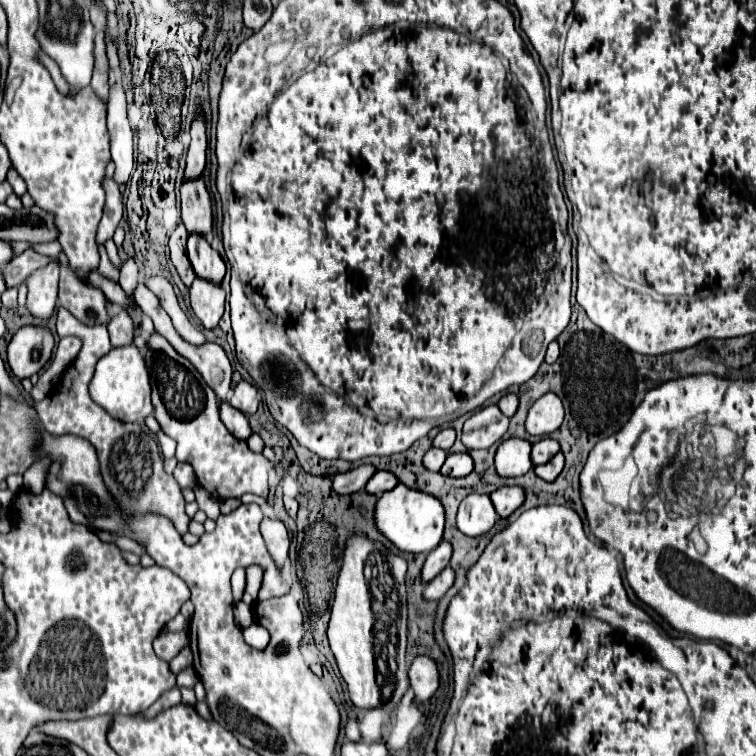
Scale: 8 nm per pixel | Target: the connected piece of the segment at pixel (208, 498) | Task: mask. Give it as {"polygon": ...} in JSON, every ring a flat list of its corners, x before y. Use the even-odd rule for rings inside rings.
{"polygon":[[200,484,194,486,194,492,196,492,196,502,198,502,200,510,204,510,208,514,208,518,216,520,220,516,220,500,214,498,212,494,208,494]]}

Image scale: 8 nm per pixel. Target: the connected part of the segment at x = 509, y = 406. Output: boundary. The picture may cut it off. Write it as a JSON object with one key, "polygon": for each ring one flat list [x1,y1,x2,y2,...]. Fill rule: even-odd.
{"polygon":[[510,392,510,394,502,396,502,398,500,398,500,402,498,402,500,410,502,410,506,416,514,416,514,414,516,414,518,404,520,404,520,398,518,398,518,394,514,394,514,392]]}

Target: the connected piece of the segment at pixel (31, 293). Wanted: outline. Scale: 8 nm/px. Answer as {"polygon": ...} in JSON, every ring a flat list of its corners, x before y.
{"polygon":[[50,262,46,268,36,270,28,280,28,300,26,300,26,308,28,312,42,320,48,322,50,316,56,310,56,302,58,302,58,272,60,266,56,262]]}

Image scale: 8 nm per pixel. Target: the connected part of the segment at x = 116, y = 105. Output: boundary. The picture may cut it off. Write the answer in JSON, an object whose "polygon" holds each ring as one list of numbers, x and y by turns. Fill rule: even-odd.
{"polygon":[[122,80,110,86,108,96,108,130,110,130,110,150,112,160,116,164,114,180,118,184,126,182,134,170,134,142,132,128,126,114,126,94,122,88]]}

